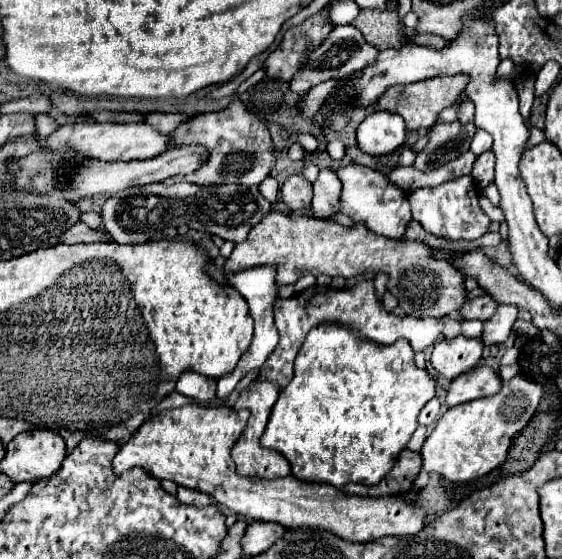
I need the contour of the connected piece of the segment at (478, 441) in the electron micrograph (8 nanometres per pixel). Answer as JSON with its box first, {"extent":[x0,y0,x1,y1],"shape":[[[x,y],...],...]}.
{"extent":[421,374,541,482],"shape":[[[517,374],[511,380],[501,380],[497,394],[449,408],[421,448],[423,470],[439,472],[451,482],[469,482],[489,474],[505,462],[511,440],[527,426],[541,396],[541,384]]]}

